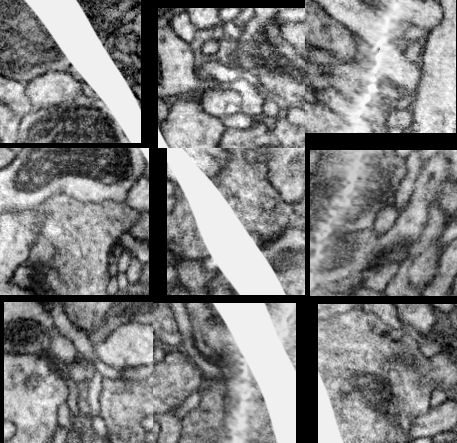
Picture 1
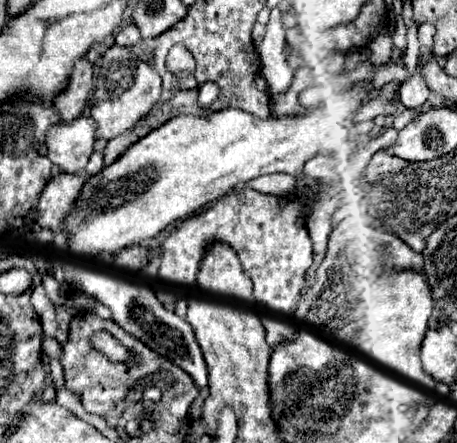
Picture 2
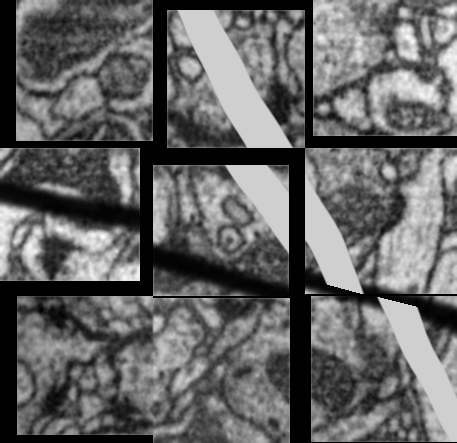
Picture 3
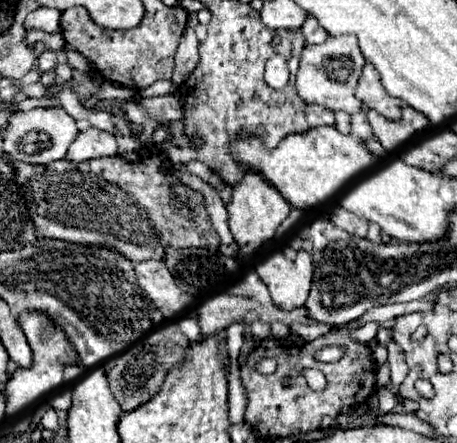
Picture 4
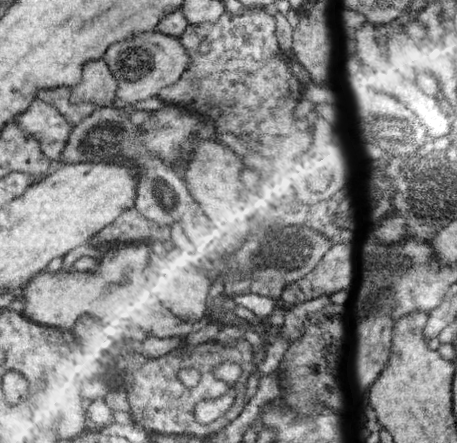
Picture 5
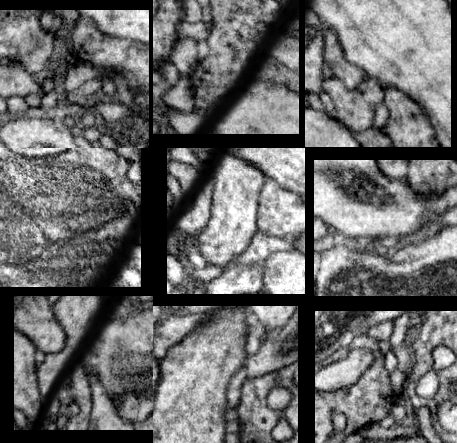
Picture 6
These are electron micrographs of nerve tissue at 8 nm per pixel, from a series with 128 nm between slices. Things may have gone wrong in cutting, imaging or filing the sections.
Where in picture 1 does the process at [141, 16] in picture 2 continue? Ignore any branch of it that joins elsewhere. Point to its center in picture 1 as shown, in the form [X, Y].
[203, 15]

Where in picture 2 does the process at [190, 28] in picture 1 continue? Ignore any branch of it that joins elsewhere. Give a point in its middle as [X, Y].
[128, 36]

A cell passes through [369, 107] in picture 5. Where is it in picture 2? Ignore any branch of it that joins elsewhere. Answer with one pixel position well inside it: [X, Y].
[435, 133]

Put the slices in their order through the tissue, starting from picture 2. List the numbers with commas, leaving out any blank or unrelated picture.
2, 6, 4, 5, 3, 1

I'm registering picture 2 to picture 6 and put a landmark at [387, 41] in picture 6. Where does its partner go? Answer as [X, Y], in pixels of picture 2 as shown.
[33, 79]

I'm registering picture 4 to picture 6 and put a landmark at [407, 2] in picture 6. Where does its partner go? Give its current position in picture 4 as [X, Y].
[447, 30]

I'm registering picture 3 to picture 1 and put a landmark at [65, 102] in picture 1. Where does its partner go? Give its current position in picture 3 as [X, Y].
[92, 112]

